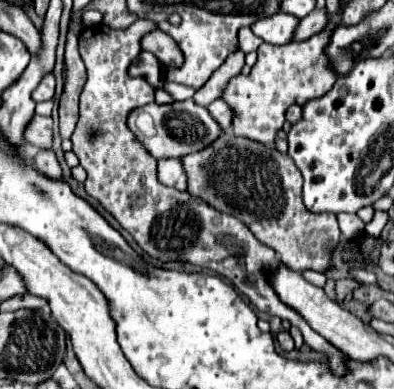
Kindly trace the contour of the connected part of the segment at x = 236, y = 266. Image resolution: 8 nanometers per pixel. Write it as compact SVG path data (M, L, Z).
M138 19L122 31L110 29L108 25L92 25L80 35L80 55L88 69L88 81L80 95L80 121L72 135L72 143L80 165L88 173L84 183L86 193L94 197L150 257L160 261L190 261L218 271L218 275L226 277L260 311L288 319L296 325L302 331L304 341L312 349L326 353L336 373L344 373L344 361L348 355L330 345L322 335L306 325L296 311L290 311L290 307L280 303L278 295L274 295L274 289L270 287L270 273L280 265L276 251L254 239L240 219L222 215L190 193L162 185L156 177L156 159L128 129L128 113L154 101L156 87L148 85L144 79L128 75L130 65L142 51L142 35L154 29L158 29L158 25L150 23L150 19Z

